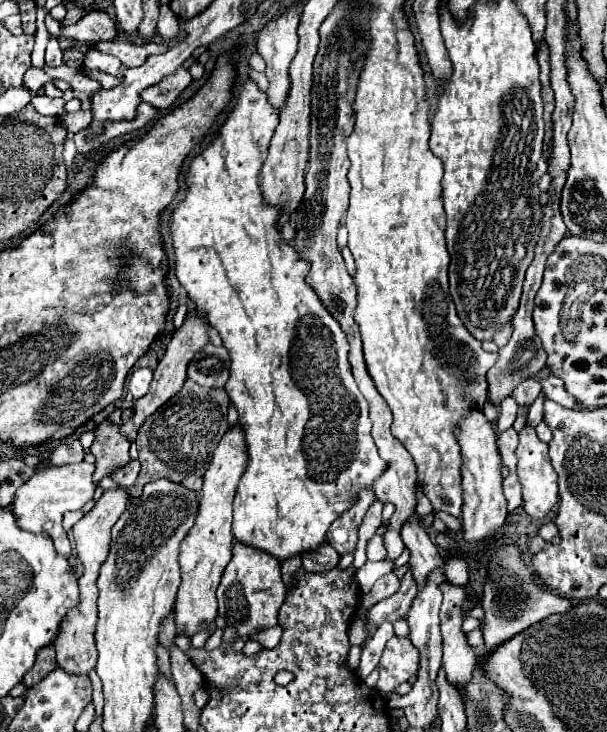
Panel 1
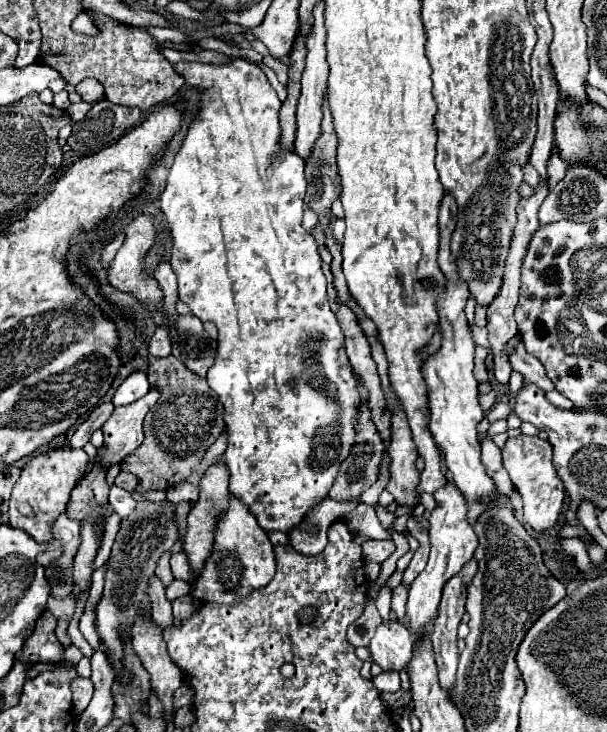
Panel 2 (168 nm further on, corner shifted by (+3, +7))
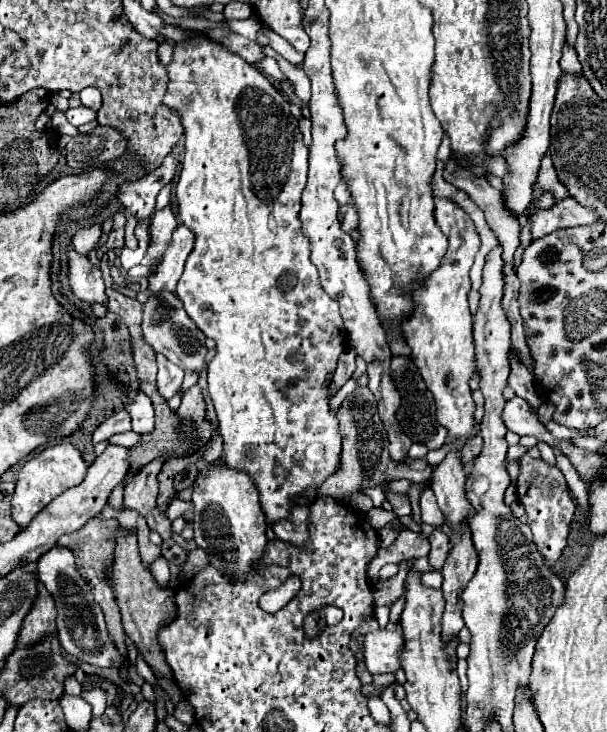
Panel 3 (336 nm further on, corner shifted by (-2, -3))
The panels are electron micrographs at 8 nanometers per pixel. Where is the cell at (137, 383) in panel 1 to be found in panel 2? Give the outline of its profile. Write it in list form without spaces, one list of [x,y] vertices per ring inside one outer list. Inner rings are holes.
[[[133,372],[129,378],[125,378],[119,388],[113,394],[113,404],[115,406],[127,406],[139,398],[143,398],[149,392],[149,382],[145,372]]]

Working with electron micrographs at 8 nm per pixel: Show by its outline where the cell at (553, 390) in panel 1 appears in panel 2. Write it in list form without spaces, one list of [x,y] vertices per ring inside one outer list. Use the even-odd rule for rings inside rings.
[[[519,342],[519,344],[517,344],[517,350],[513,350],[513,354],[511,354],[511,366],[513,366],[515,372],[523,374],[523,378],[525,378],[527,382],[533,382],[533,384],[539,386],[541,390],[545,390],[545,392],[555,390],[555,386],[553,386],[553,382],[547,378],[545,368],[541,366],[541,362],[539,362],[535,356],[527,354],[523,342]]]

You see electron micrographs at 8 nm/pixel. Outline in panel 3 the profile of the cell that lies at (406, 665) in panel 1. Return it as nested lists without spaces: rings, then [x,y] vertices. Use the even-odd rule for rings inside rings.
[[[376,630],[366,634],[366,668],[372,674],[396,674],[400,666],[400,654],[404,650],[404,636],[402,632],[388,632],[388,630]]]

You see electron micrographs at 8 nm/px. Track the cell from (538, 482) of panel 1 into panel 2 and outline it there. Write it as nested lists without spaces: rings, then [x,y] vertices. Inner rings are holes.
[[[525,434],[509,438],[507,444],[503,446],[503,466],[509,472],[517,492],[523,498],[525,524],[531,526],[535,532],[545,532],[553,528],[559,520],[559,514],[563,512],[565,488],[563,488],[561,478],[557,476],[557,470],[553,468],[551,444],[537,436],[525,436]]]

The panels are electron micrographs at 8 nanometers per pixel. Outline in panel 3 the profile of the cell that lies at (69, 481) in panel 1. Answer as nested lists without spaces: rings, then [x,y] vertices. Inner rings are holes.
[[[60,442],[56,446],[50,446],[50,448],[42,450],[34,458],[30,458],[18,474],[16,492],[14,492],[14,498],[12,498],[12,518],[14,518],[14,522],[24,530],[32,522],[32,518],[42,508],[46,508],[56,496],[60,496],[64,490],[80,484],[86,476],[86,470],[88,470],[88,464],[84,462],[80,452],[70,442]]]

